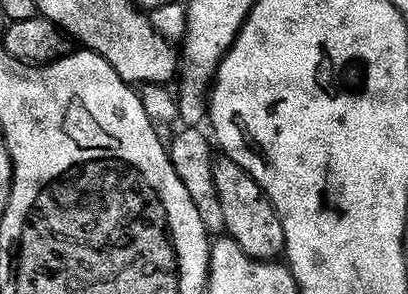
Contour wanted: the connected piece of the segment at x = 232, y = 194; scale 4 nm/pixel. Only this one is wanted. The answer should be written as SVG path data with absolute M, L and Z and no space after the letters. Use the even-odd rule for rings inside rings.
M222 156L213 163L214 187L218 193L218 203L222 209L220 221L226 225L229 241L234 242L257 262L273 262L281 259L286 253L286 237L284 236L284 224L280 216L274 211L274 206L268 200L268 196L240 168L231 158Z

